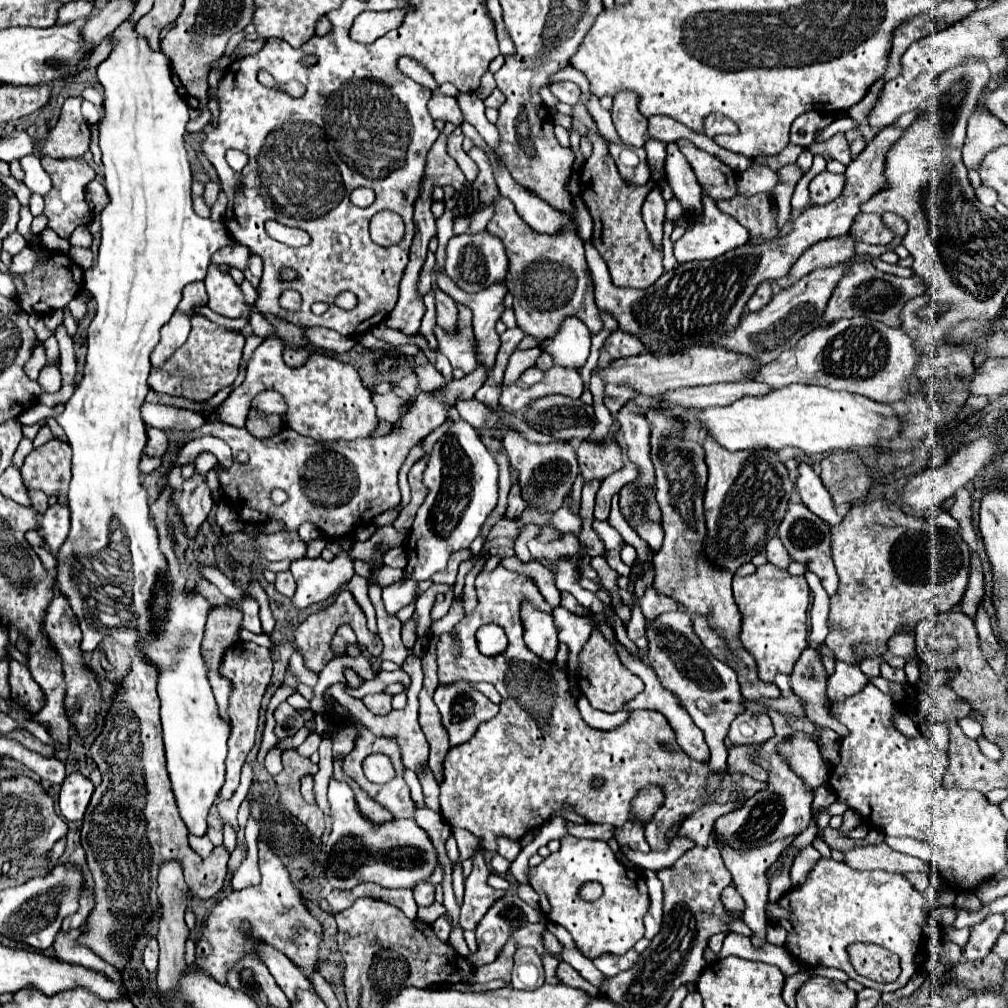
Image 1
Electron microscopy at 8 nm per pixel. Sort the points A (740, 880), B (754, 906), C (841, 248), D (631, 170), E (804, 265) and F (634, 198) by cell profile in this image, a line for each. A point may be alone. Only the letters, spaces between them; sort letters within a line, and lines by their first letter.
A B
C E
D
F

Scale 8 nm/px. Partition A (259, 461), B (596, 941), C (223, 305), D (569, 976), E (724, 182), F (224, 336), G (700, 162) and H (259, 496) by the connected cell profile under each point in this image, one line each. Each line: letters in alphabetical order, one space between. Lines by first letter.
A H
B
C
D
E G
F

